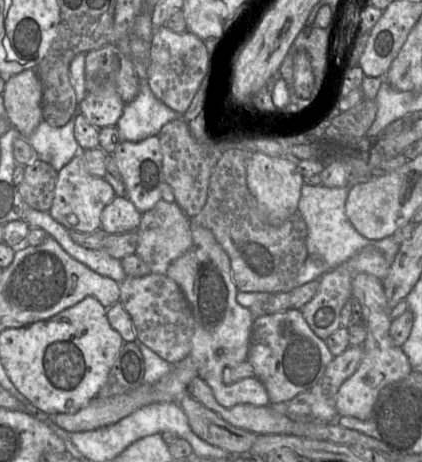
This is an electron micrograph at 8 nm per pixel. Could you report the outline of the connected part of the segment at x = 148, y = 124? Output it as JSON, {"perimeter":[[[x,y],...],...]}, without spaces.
{"perimeter":[[[134,60],[134,68],[139,80],[139,91],[131,102],[125,104],[117,121],[121,142],[137,142],[158,135],[167,122],[183,118],[183,114],[168,107],[152,92],[147,78],[146,61]]]}

